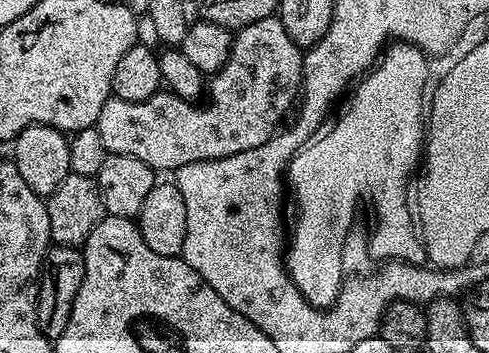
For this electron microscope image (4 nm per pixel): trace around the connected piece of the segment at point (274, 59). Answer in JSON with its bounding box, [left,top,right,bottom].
[97,16,303,172]

